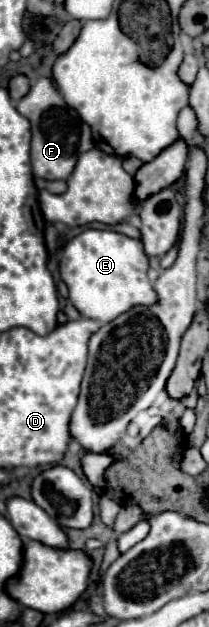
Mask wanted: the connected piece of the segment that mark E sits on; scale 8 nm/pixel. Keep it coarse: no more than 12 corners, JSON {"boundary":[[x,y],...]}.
{"boundary":[[85,229],[61,279],[83,317],[153,305],[139,239]]}

